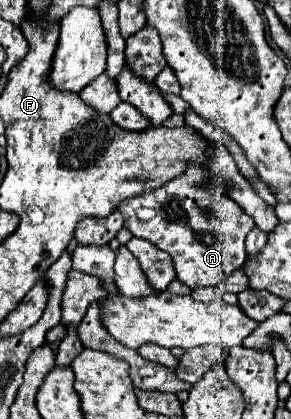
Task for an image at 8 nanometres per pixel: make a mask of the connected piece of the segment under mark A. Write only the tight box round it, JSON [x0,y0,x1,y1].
[119,166,255,290]

